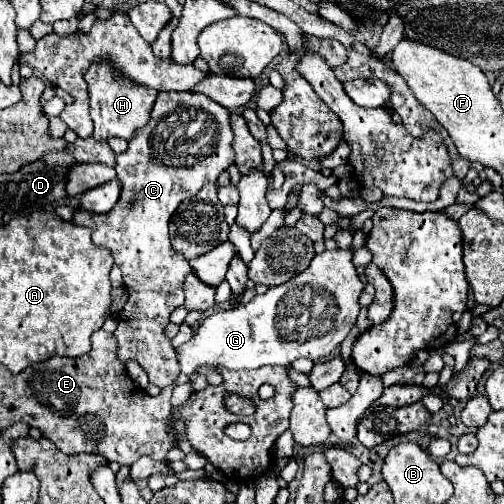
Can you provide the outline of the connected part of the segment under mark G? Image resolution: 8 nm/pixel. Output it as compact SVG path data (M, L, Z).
M324 251L312 259L306 271L288 283L270 287L246 305L206 317L192 339L176 349L180 371L192 375L204 365L242 371L264 365L290 365L298 357L324 359L344 341L356 323L362 289L364 283L352 263L352 251Z

